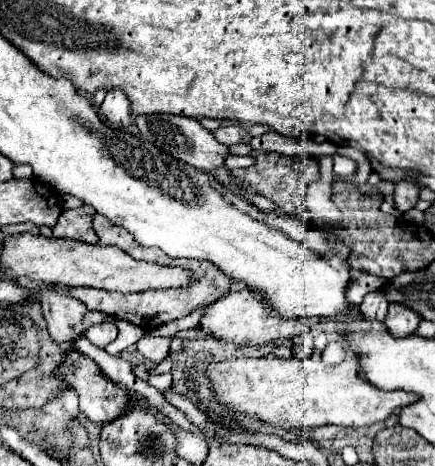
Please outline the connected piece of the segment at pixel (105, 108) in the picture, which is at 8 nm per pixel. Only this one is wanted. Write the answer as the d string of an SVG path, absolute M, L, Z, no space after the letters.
M114 87L112 91L106 93L104 103L100 105L102 115L118 125L118 127L130 127L132 125L132 111L130 111L130 101L126 97L126 93L122 91L122 87Z

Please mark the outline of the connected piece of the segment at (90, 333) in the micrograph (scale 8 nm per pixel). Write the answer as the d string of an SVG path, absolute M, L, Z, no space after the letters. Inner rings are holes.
M106 321L106 323L100 323L100 325L92 325L88 331L86 331L86 337L90 339L92 345L104 349L108 343L112 343L118 335L118 329L112 321Z

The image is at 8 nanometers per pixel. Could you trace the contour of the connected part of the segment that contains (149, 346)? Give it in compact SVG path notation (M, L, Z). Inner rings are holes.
M146 329L144 335L140 337L140 341L136 343L136 347L138 347L138 351L140 351L146 359L150 359L150 361L154 361L154 363L160 363L160 361L168 355L170 339L168 339L168 337L160 337L160 335L156 335L154 331Z

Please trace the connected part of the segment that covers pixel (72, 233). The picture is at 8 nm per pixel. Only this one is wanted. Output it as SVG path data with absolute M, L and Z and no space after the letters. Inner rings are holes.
M82 205L76 209L62 211L54 225L54 237L56 239L78 239L78 241L98 241L94 229L92 229L92 207Z

